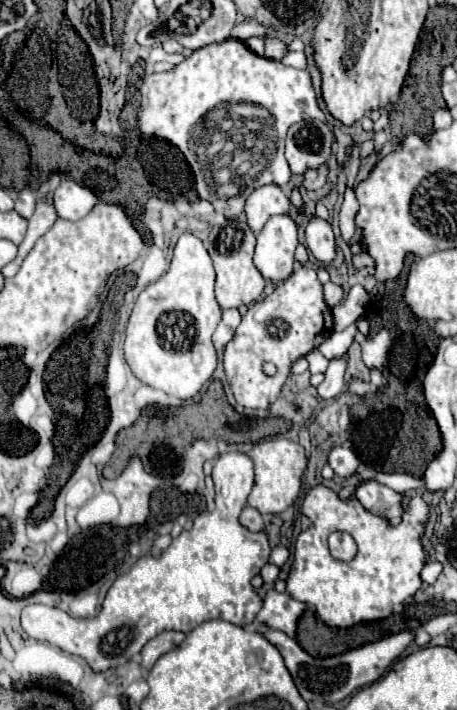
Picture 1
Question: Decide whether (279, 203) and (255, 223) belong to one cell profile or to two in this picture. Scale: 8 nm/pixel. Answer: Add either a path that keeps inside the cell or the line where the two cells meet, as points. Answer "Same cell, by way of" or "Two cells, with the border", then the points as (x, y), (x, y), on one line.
Same cell, by way of (259, 201)

